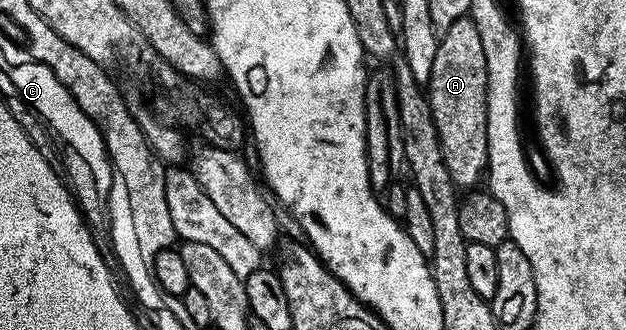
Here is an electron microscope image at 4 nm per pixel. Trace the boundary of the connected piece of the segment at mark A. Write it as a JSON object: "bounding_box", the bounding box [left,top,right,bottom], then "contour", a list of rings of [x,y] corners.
{"bounding_box":[428,16,492,190],"contour":[[[473,16],[456,18],[448,30],[438,37],[436,58],[433,59],[431,78],[428,83],[428,99],[432,118],[436,124],[436,134],[440,138],[440,146],[444,154],[444,166],[448,166],[448,174],[459,189],[470,190],[478,179],[488,172],[490,155],[488,154],[488,118],[492,114],[490,93],[488,91],[488,66],[484,58],[484,44],[480,42],[480,30]]]}

